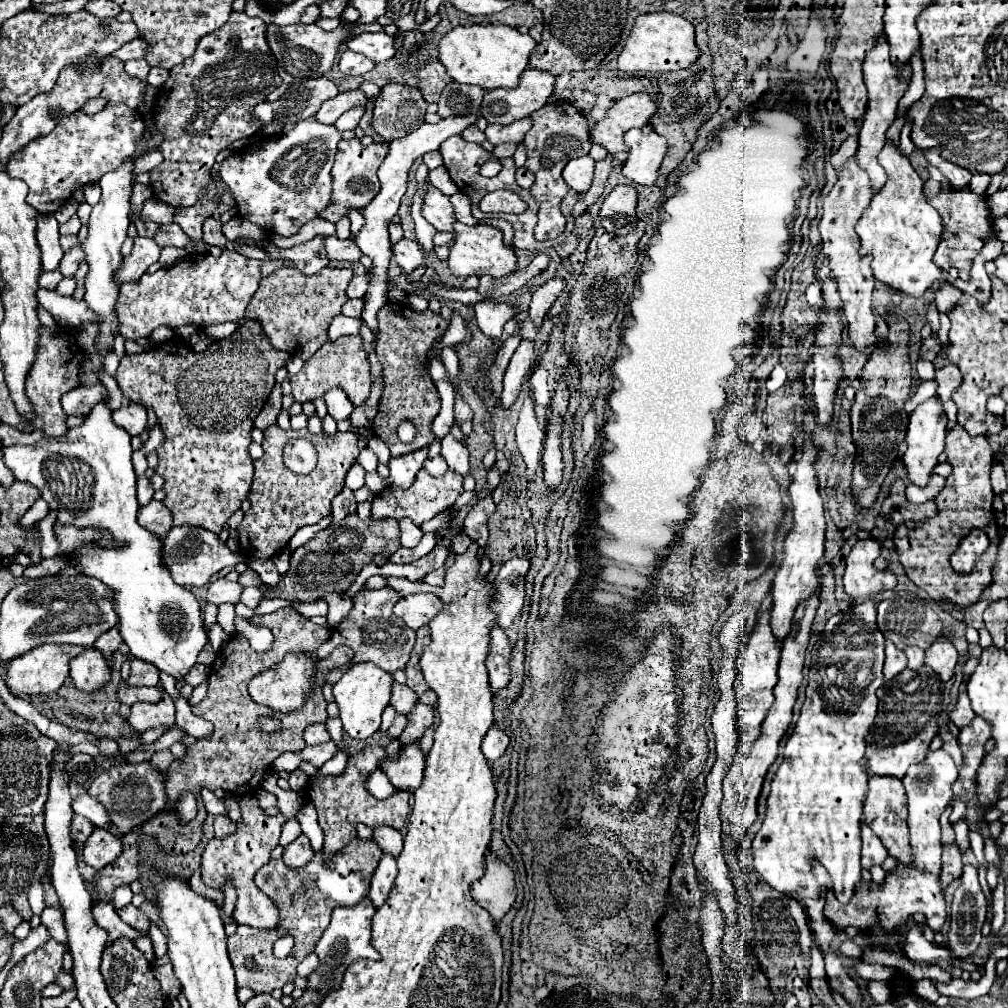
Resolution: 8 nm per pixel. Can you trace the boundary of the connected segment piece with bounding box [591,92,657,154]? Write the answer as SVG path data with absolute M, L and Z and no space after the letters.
M645 92L621 98L609 108L607 116L601 122L597 122L597 126L591 132L591 140L607 148L607 152L611 154L627 150L623 134L631 128L645 126L649 118L655 114L655 110L655 102Z

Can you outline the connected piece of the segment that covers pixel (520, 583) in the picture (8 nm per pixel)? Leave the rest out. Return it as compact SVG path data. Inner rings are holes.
M511 558L507 560L495 580L497 592L491 610L497 614L497 624L505 630L511 626L513 618L521 612L525 602L525 576L529 572L531 562L527 558Z

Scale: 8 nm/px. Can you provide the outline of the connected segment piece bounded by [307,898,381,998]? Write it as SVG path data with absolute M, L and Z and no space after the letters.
M365 898L357 906L343 906L335 908L331 916L329 928L323 932L315 946L315 954L319 956L319 968L313 970L307 976L307 990L317 990L321 998L329 996L333 990L337 990L343 982L345 970L355 960L381 960L381 954L371 946L371 918L375 914L375 908L371 906L371 900Z

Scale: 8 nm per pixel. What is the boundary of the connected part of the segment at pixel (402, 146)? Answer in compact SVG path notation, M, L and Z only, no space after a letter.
M469 114L469 116L449 116L449 118L443 118L439 120L437 124L423 124L419 126L415 132L407 134L407 138L399 138L395 142L391 142L389 146L389 154L387 158L383 160L383 164L379 166L377 170L377 176L379 176L379 182L381 182L381 192L379 196L367 204L367 208L363 210L363 216L367 220L367 224L359 230L359 234L353 238L355 244L359 246L359 250L363 254L367 254L371 260L373 260L373 272L367 274L369 276L369 292L365 296L367 300L367 306L365 306L365 312L363 312L363 320L369 324L375 340L373 343L373 350L369 354L370 362L370 375L371 378L382 375L383 367L376 356L376 343L378 335L378 321L376 321L376 314L381 310L381 306L387 302L385 298L385 288L387 288L387 266L389 266L389 258L391 258L391 246L389 246L389 232L387 232L387 222L393 220L393 216L397 214L399 210L399 202L407 190L407 172L413 164L415 158L423 156L425 152L433 152L441 146L441 142L445 142L449 136L455 136L455 134L461 134L467 126L471 124L477 124L479 120L479 114Z

